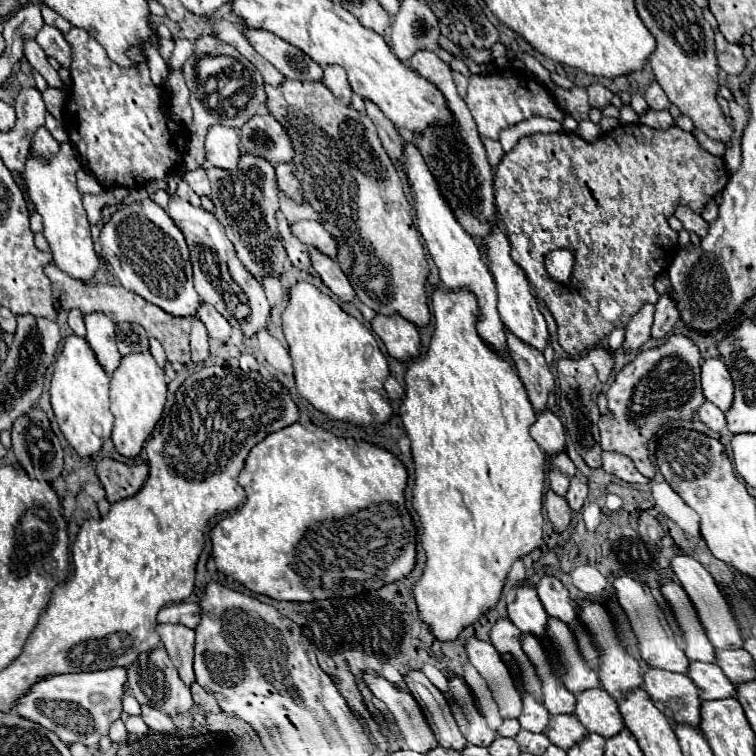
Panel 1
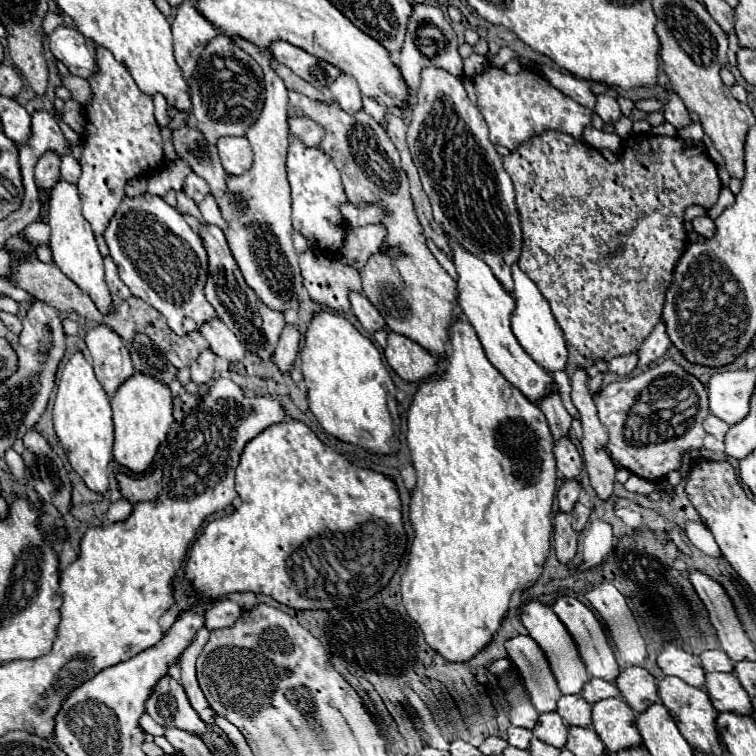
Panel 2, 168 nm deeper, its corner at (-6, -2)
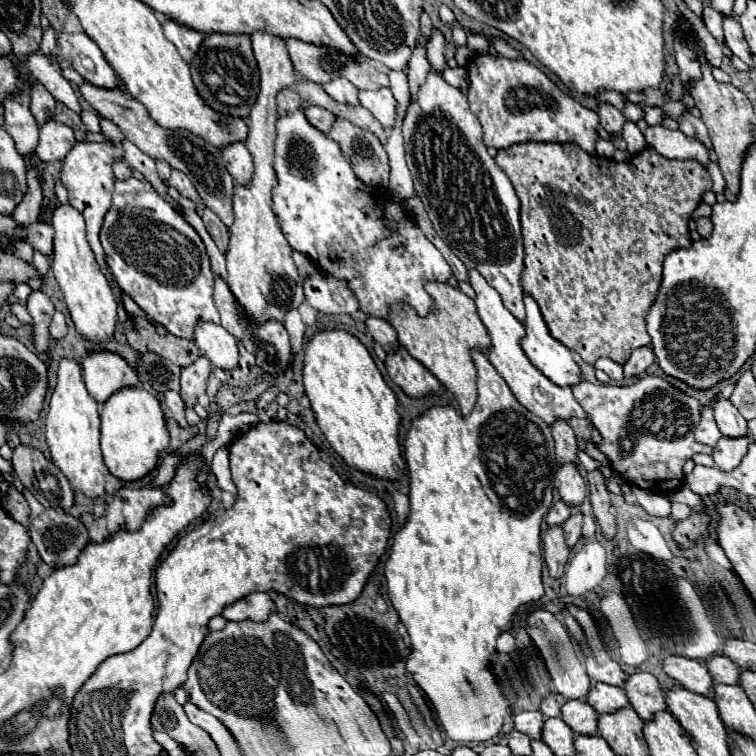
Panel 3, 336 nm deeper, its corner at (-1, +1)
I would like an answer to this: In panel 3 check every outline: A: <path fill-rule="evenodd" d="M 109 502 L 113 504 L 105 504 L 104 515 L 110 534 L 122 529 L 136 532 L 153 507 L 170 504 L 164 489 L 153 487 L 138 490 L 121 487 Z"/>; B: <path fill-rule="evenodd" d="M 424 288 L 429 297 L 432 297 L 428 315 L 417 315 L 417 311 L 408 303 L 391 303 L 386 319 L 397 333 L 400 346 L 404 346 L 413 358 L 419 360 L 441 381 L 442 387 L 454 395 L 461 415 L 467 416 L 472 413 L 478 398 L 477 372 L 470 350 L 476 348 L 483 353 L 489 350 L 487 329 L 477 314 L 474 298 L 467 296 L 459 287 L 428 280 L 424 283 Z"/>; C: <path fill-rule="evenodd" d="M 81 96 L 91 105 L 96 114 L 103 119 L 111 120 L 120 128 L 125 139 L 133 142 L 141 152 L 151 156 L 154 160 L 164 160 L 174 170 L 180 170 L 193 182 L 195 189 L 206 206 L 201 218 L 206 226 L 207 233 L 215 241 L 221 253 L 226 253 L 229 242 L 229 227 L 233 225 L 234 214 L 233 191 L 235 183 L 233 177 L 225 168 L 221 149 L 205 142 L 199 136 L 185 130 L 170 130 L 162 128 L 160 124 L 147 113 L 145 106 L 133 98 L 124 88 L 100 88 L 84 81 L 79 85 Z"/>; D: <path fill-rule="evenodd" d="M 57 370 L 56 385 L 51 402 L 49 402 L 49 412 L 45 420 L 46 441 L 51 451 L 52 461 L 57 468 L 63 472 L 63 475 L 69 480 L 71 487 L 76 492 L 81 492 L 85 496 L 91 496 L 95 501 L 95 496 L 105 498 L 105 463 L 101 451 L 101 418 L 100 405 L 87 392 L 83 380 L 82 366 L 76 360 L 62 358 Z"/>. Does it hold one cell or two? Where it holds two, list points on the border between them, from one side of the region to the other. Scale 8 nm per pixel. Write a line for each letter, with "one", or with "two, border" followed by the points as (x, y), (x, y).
A: one
B: one
C: two, border (206, 207), (217, 216), (228, 227)
D: one

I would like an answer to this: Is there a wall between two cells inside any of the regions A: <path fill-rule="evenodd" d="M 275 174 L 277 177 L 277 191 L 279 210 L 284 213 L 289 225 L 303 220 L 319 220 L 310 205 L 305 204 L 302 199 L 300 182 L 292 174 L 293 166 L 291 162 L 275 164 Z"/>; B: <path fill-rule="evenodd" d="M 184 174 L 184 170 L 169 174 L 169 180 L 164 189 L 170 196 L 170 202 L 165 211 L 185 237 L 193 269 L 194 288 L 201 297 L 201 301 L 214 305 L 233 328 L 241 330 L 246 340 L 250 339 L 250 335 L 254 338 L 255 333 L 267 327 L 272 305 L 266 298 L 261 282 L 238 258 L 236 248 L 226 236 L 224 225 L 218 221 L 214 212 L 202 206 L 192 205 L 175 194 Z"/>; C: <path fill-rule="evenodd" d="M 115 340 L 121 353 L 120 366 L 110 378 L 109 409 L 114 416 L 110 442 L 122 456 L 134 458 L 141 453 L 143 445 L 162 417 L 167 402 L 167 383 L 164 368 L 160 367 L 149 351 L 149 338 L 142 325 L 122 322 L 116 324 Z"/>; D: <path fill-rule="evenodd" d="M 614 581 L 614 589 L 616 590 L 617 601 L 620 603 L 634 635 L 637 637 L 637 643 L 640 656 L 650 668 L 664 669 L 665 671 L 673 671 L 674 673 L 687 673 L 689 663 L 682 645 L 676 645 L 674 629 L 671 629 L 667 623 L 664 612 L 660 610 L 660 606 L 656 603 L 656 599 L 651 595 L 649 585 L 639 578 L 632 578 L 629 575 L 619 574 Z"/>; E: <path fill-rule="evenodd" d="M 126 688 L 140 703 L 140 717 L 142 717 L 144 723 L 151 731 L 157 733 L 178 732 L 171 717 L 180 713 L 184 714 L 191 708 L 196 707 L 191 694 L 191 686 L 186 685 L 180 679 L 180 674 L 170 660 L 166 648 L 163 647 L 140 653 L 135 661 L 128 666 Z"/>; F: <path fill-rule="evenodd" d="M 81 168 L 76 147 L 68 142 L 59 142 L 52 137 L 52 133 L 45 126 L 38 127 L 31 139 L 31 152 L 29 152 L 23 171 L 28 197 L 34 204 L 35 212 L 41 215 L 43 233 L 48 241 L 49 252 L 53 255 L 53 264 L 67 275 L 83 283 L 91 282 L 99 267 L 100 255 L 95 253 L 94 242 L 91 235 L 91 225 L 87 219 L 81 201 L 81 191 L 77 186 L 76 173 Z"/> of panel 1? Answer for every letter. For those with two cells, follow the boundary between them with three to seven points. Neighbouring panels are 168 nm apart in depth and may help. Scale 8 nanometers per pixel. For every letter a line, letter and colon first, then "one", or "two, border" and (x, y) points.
A: two, border (279, 190), (283, 190), (292, 199), (304, 204)
B: one
C: two, border (148, 350), (130, 352), (121, 356)
D: one
E: two, border (141, 706), (149, 704), (171, 716)
F: two, border (60, 143), (57, 152), (52, 156), (37, 156), (30, 152)

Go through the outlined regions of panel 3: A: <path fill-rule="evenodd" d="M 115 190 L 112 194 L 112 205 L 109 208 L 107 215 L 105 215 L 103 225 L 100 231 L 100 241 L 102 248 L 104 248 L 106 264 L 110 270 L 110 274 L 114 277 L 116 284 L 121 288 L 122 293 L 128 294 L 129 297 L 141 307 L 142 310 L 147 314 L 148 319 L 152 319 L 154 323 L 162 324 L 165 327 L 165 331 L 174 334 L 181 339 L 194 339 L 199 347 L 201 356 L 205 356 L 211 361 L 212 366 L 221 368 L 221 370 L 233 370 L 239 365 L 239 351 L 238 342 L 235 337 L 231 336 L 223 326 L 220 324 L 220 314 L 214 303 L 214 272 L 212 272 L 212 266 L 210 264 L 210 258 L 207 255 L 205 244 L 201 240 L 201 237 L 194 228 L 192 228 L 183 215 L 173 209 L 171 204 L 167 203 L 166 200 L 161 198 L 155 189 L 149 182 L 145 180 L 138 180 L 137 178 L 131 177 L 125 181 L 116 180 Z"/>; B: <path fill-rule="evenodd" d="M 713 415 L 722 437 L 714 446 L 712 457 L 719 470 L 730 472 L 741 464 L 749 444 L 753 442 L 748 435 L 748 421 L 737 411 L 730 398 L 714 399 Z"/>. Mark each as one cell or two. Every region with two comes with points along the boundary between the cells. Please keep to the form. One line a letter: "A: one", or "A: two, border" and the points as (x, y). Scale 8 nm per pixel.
A: two, border (219, 323), (201, 320), (194, 328), (194, 338)
B: two, border (747, 435), (737, 435), (734, 438), (730, 438), (727, 435), (722, 436)

